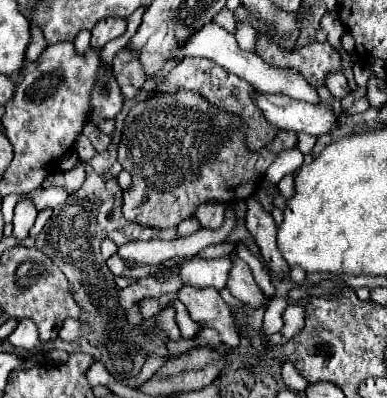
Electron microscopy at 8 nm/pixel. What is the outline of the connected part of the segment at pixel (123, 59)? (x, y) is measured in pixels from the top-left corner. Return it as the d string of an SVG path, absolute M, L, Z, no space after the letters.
M124 49L118 51L118 55L114 57L114 63L112 63L112 73L118 79L124 101L134 99L142 91L146 75L142 71L142 65L136 61L134 53L128 53Z

